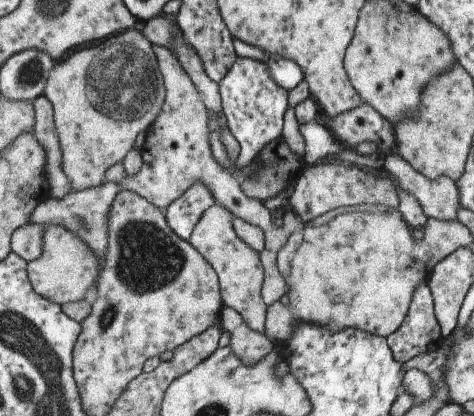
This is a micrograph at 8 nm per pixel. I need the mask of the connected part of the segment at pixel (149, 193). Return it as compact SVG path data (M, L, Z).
M153 45L152 50L157 58L158 70L163 76L165 99L159 115L146 130L147 135L140 149L143 166L140 167L138 173L128 175L123 161L117 162L106 171L106 182L117 184L122 191L128 190L143 196L150 204L157 206L163 212L193 184L199 182L208 187L216 204L229 210L234 218L253 224L264 233L264 250L259 252L264 273L261 297L268 307L276 301L280 302L288 295L289 285L280 274L277 256L280 250L286 246L288 237L298 228L304 228L305 224L298 220L296 213L286 210L282 216L282 225L277 226L274 224L272 212L267 206L264 206L262 201L244 194L240 178L223 170L213 155L209 143L209 132L211 131L209 112L205 103L200 101L199 92L194 83L181 67L172 50L158 45Z

